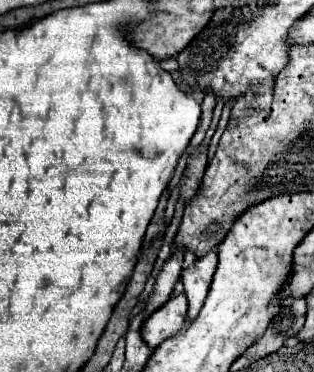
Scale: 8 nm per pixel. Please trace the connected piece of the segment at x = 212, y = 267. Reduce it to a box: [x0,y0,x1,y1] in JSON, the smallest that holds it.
[182,251,218,323]

